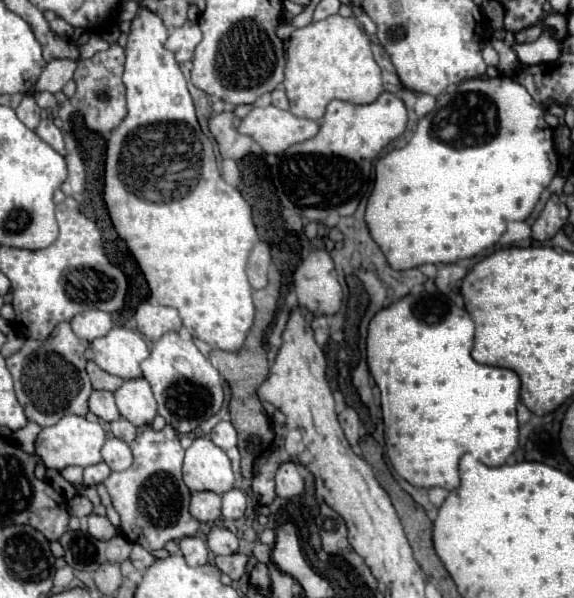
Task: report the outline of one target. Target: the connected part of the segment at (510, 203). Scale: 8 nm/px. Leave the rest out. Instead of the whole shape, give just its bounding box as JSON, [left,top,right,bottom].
[365,76,557,270]

